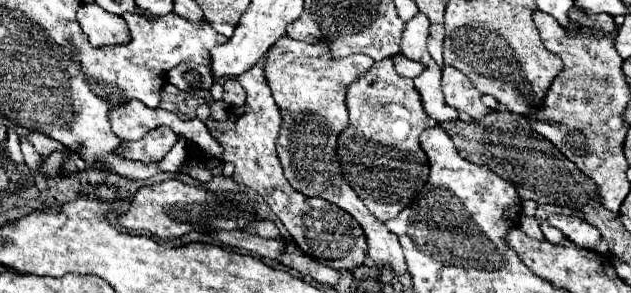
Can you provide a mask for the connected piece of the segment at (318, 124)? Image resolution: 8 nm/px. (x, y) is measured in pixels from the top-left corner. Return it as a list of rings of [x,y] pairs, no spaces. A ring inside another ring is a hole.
[[[283,35],[269,49],[263,71],[283,117],[283,125],[277,137],[277,157],[291,187],[301,191],[305,197],[325,199],[347,211],[363,227],[367,239],[367,257],[381,265],[389,263],[395,273],[405,273],[407,267],[397,235],[391,233],[385,223],[377,221],[365,203],[357,199],[357,193],[343,177],[337,159],[337,137],[349,123],[345,105],[347,87],[365,75],[373,63],[375,61],[367,55],[333,57],[327,43],[311,45]]]

